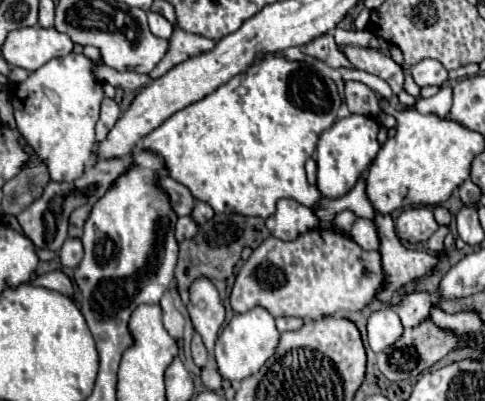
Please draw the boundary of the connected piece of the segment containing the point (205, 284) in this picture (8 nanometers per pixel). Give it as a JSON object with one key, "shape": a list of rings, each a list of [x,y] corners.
{"shape":[[[198,278],[190,286],[190,302],[188,302],[188,314],[196,328],[196,332],[202,336],[208,354],[214,354],[214,342],[218,338],[218,332],[224,324],[224,306],[220,302],[218,290],[208,278]]]}

